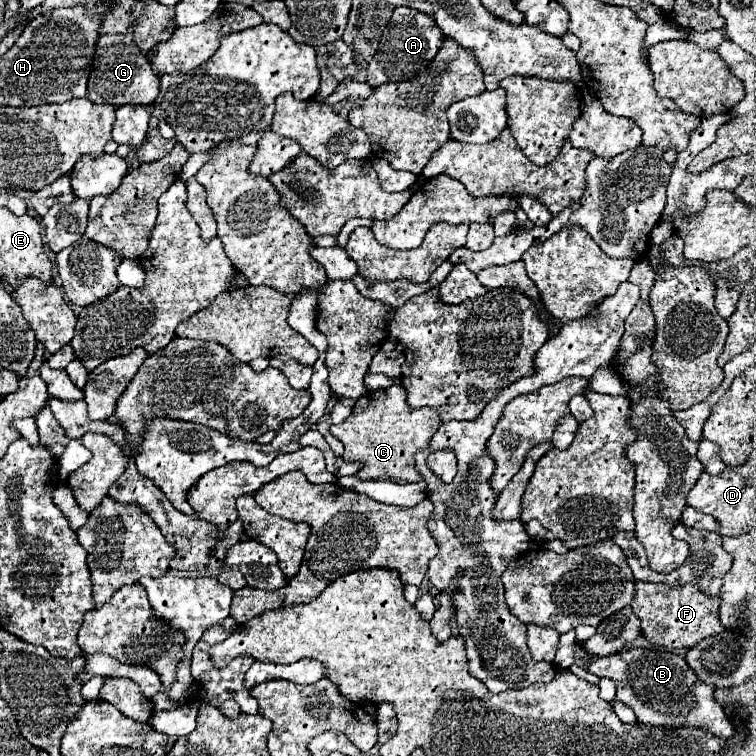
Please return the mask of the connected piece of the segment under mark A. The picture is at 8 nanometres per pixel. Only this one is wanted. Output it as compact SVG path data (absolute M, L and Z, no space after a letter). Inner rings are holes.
M395 8L389 26L381 36L381 44L367 66L367 82L377 88L381 84L387 84L389 80L401 82L417 76L419 72L423 72L423 68L427 68L427 64L431 64L431 60L443 46L443 40L445 38L431 16L425 16L411 8Z

